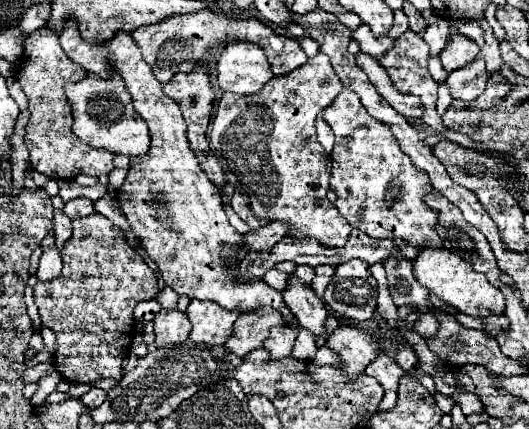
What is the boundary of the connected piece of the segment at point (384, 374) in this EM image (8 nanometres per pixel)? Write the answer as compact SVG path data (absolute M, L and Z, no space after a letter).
M381 350L377 354L377 358L367 366L365 370L369 376L373 376L383 388L385 388L385 398L383 402L379 404L379 412L387 412L387 410L393 410L395 408L395 402L397 402L397 386L399 386L399 378L405 374L397 362L385 352Z

